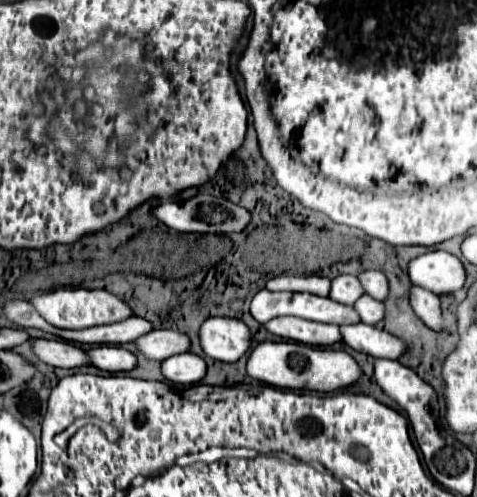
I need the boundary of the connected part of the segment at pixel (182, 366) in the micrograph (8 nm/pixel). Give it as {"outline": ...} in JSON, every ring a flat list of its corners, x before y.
{"outline":[[178,353,162,363,162,375,172,383,192,385,206,375,206,363,194,353]]}

